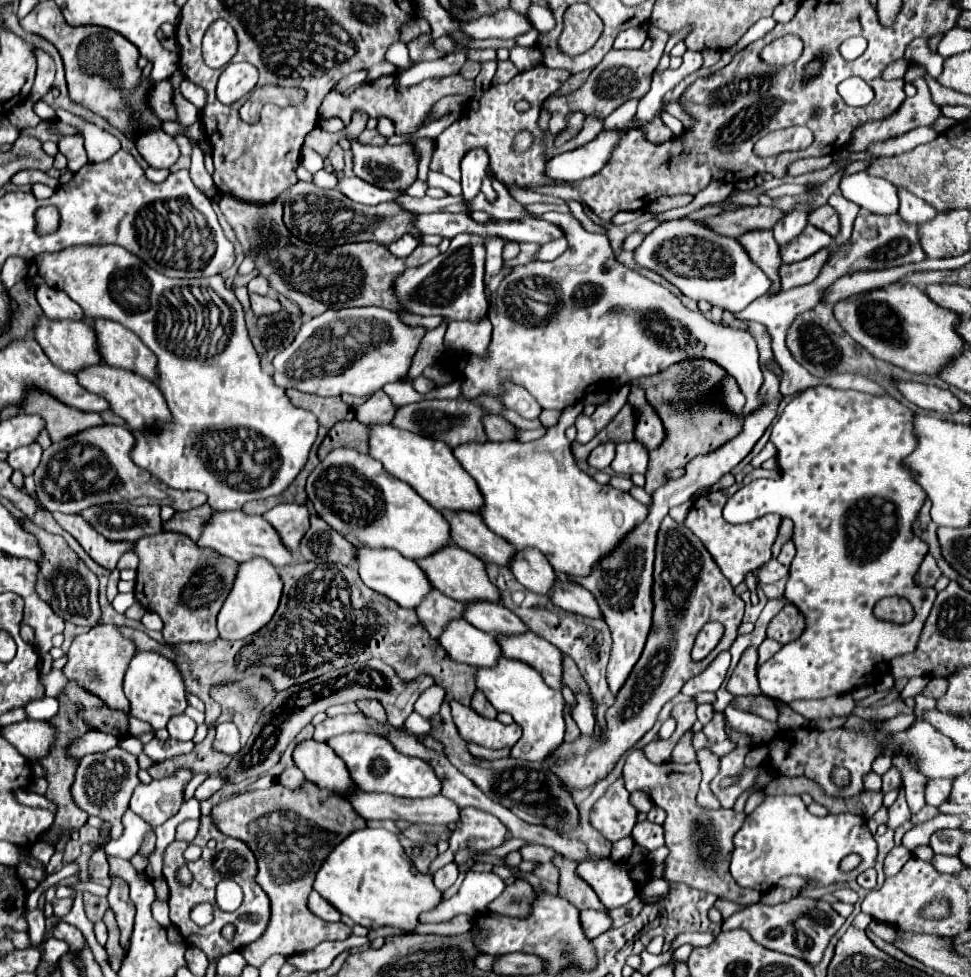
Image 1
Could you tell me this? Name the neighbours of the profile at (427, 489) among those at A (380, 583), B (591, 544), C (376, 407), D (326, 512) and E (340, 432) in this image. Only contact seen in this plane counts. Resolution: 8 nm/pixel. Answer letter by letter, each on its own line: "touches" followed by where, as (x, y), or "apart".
A: apart
B: touches (470, 477)
C: touches (379, 423)
D: touches (406, 483)
E: touches (368, 440)

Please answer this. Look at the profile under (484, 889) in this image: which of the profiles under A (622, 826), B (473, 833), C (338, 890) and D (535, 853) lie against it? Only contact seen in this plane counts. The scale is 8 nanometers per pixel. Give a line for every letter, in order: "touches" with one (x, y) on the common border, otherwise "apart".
A: apart
B: apart
C: touches (434, 908)
D: apart

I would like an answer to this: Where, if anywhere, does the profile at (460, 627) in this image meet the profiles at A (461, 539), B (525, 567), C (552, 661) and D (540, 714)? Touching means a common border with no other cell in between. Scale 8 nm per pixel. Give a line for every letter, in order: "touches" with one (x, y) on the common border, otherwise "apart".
A: apart
B: apart
C: touches (499, 646)
D: touches (491, 667)

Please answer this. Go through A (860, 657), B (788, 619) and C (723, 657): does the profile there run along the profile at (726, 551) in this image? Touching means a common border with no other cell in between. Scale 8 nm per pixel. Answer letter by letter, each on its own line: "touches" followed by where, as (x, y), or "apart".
A: touches (739, 489)
B: apart
C: apart

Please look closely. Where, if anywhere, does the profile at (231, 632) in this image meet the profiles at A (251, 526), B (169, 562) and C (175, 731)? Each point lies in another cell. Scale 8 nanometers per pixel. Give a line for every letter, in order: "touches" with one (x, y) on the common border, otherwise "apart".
A: touches (264, 559)
B: touches (224, 601)
C: apart

